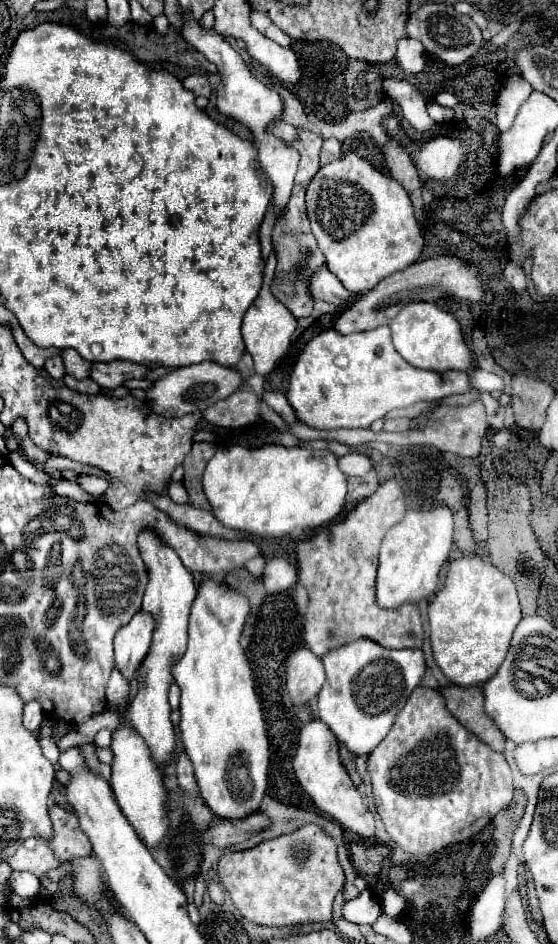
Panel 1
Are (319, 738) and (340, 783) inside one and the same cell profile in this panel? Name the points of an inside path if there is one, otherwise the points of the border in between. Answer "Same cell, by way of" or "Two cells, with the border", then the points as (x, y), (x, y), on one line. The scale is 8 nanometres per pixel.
Same cell, by way of (332, 779)

